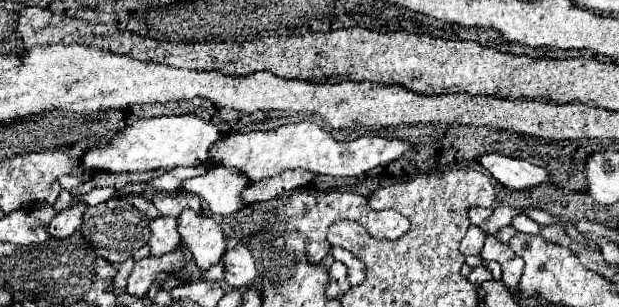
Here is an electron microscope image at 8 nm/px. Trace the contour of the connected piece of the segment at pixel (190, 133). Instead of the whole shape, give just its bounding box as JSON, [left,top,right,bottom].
[84,115,224,173]

